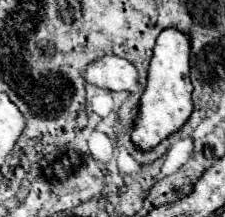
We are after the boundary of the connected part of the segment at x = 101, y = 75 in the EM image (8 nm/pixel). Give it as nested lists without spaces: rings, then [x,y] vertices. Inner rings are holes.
[[[106,55],[88,65],[86,81],[110,91],[130,91],[138,83],[138,69],[122,57]]]

